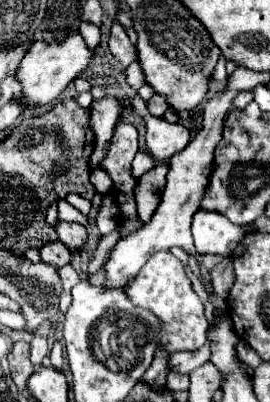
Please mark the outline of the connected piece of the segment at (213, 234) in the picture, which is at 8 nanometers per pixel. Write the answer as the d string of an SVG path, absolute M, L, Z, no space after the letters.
M200 208L192 220L194 246L200 254L230 256L238 240L244 238L244 228L246 226L230 224L230 220L226 220L220 212L202 212Z

